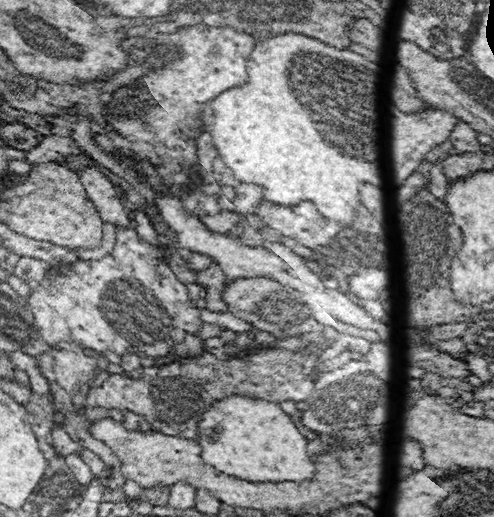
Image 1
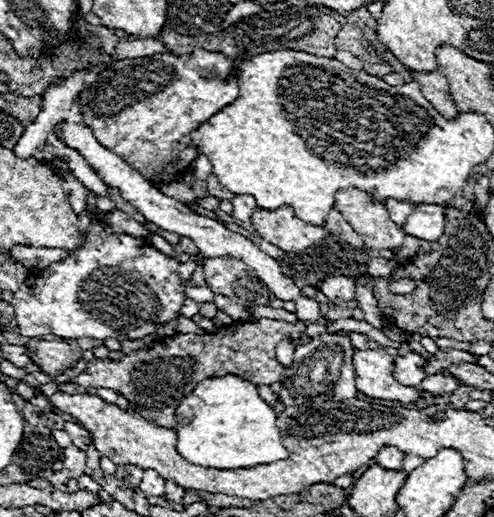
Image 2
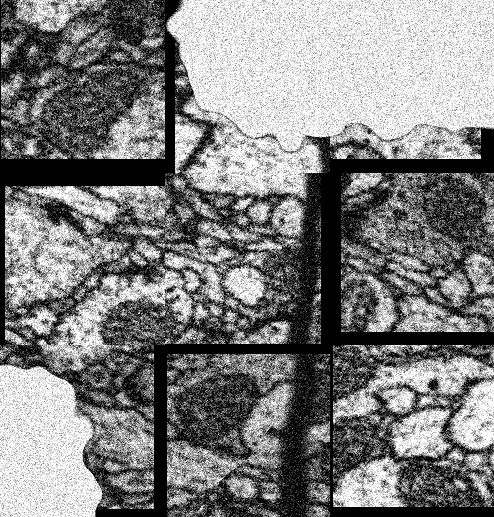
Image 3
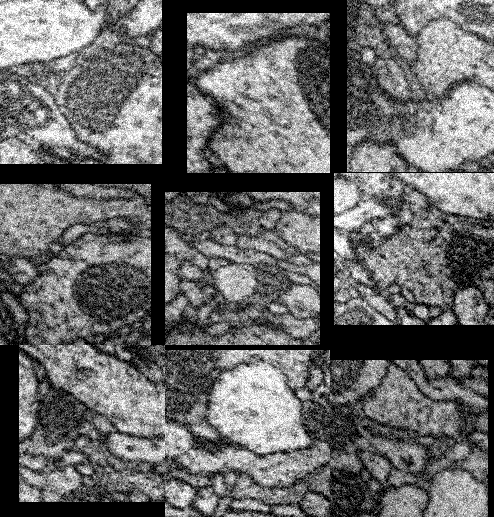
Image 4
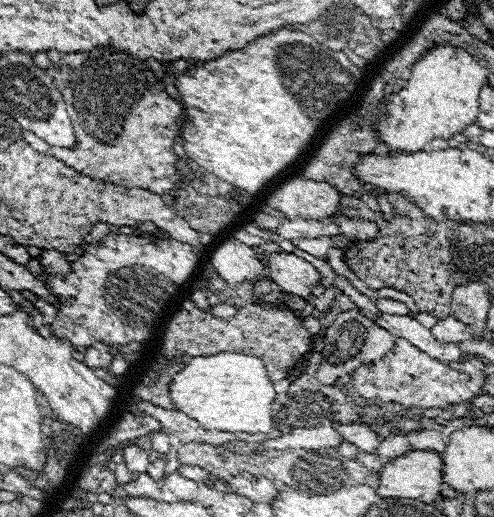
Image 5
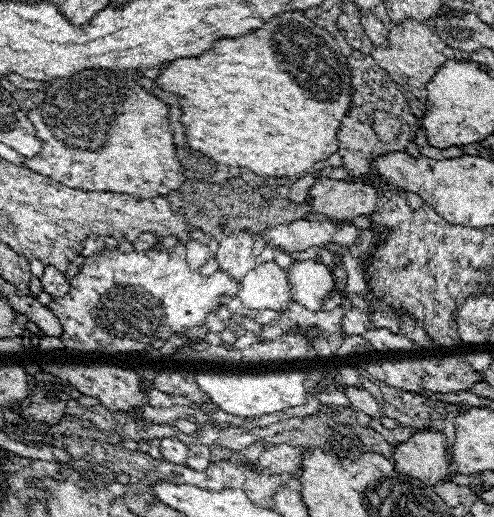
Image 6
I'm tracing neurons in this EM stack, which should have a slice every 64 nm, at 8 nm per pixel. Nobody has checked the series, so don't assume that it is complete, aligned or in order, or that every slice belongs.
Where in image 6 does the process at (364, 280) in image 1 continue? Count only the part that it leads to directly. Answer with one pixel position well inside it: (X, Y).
(310, 283)

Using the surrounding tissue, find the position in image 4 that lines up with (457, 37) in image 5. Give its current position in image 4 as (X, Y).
(490, 56)

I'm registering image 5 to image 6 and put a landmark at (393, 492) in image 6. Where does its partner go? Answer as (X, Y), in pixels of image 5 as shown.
(381, 514)

